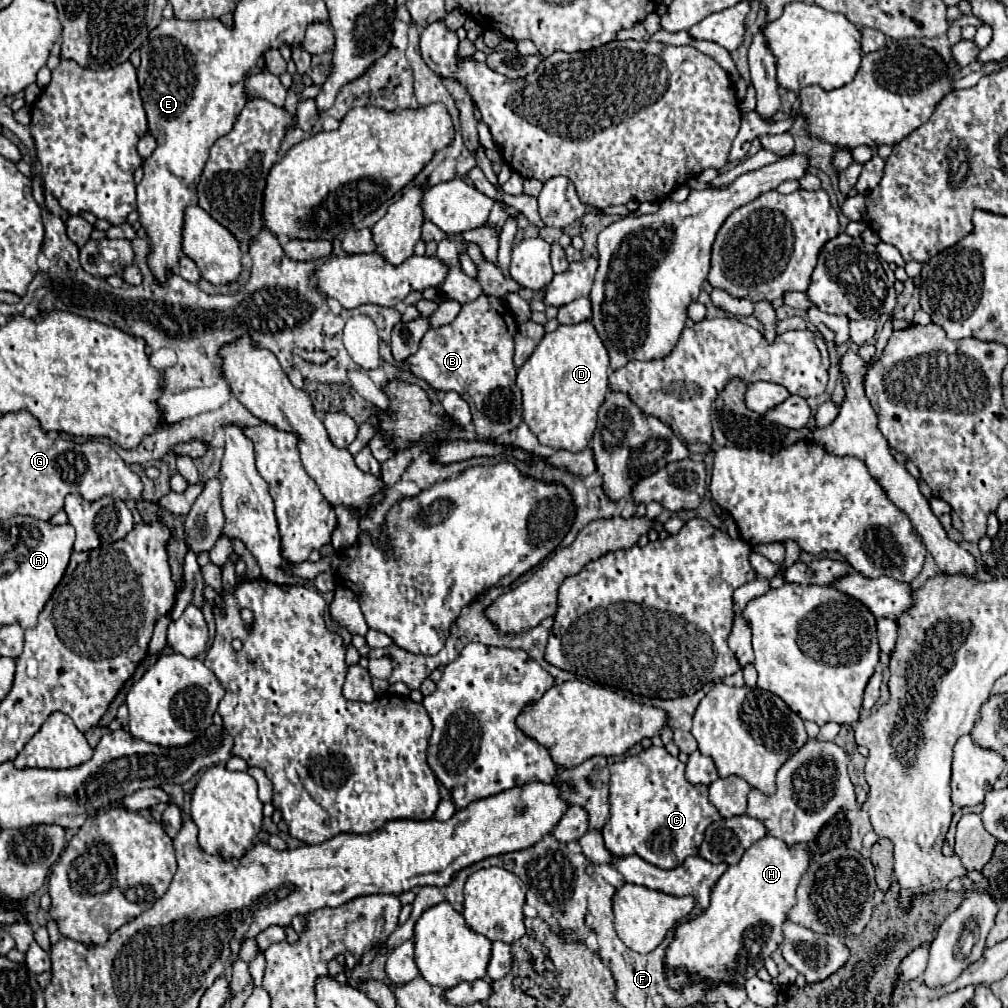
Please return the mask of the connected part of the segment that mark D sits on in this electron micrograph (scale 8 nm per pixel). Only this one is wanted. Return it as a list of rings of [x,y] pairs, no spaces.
[[[589,320],[559,326],[555,332],[543,336],[517,372],[517,386],[523,392],[523,422],[541,444],[571,452],[587,448],[595,432],[599,406],[609,390],[607,370],[609,354]]]

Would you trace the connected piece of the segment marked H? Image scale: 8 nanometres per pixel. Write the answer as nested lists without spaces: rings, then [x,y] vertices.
[[[773,836],[755,842],[743,858],[735,866],[729,866],[719,878],[711,892],[709,908],[693,922],[677,928],[673,944],[667,950],[667,964],[677,970],[677,974],[669,978],[669,984],[679,986],[685,972],[711,982],[725,980],[733,984],[743,984],[757,974],[763,958],[771,956],[783,940],[781,924],[797,902],[797,886],[811,858],[813,854],[807,850],[807,844],[787,846]]]

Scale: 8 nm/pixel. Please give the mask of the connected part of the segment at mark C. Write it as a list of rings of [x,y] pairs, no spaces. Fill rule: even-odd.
[[[651,746],[639,756],[615,762],[609,782],[611,816],[603,826],[605,848],[613,856],[637,854],[649,864],[671,870],[687,856],[697,856],[711,822],[721,820],[719,810],[707,798],[705,784],[691,784],[685,778],[685,764],[665,748]]]

